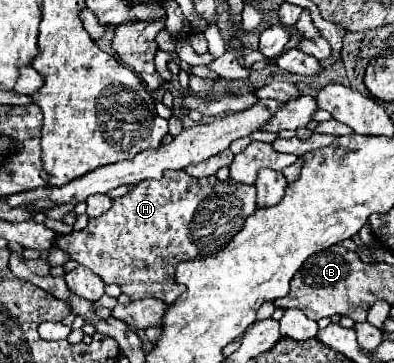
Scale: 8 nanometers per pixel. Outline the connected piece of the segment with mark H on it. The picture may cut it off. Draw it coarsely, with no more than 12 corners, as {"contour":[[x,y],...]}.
{"contour":[[165,171],[57,245],[131,301],[175,303],[255,185]]}

